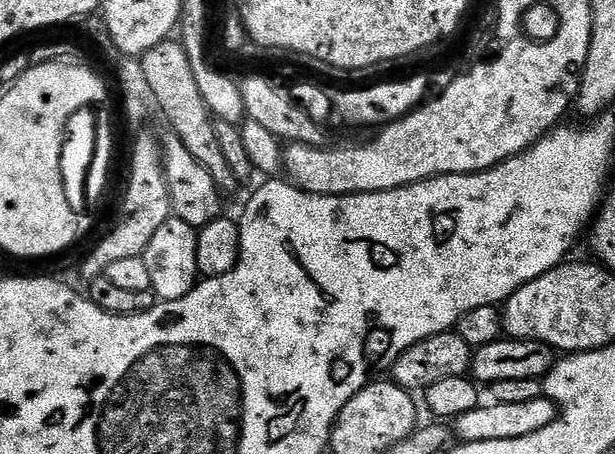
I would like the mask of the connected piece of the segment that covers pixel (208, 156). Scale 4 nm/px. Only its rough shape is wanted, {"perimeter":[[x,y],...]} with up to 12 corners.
{"perimeter":[[162,44],[139,62],[164,121],[213,176],[240,191],[188,56]]}

